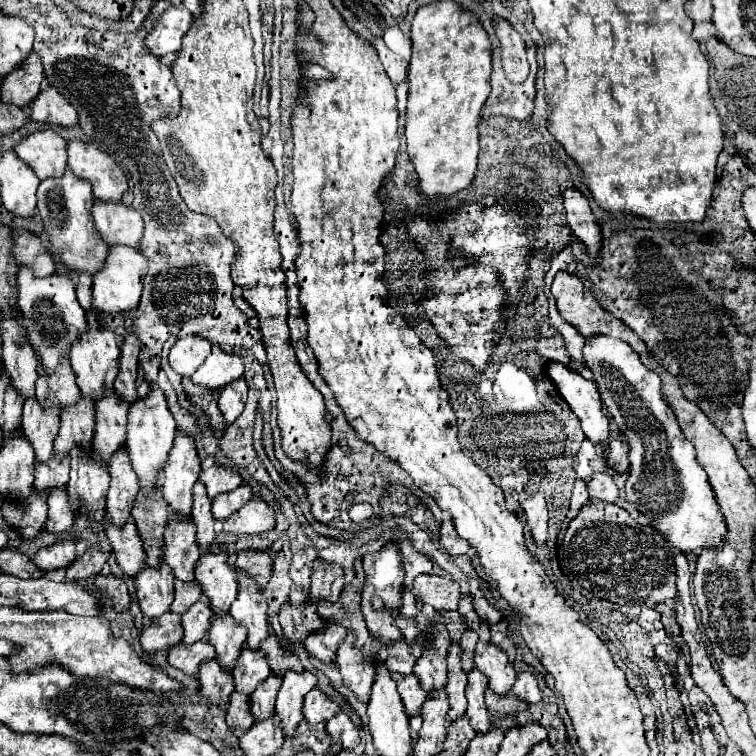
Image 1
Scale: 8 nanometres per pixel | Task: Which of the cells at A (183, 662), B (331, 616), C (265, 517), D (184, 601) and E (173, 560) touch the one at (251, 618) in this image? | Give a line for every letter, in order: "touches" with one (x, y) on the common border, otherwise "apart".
A: apart
B: apart
C: apart
D: apart
E: apart

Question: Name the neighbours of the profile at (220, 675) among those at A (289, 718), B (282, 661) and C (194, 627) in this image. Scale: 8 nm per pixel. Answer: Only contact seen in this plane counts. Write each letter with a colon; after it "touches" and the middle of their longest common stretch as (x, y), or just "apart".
A: apart
B: apart
C: apart

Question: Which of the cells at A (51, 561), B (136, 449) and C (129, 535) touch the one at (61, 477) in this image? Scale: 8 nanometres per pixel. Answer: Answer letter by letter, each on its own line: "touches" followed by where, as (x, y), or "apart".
A: apart
B: apart
C: apart

